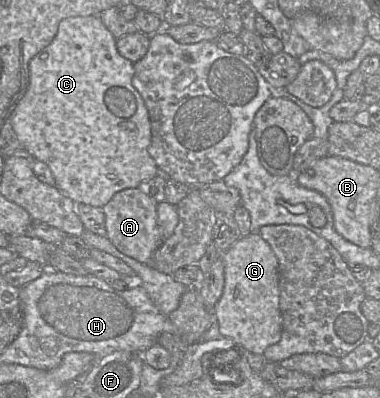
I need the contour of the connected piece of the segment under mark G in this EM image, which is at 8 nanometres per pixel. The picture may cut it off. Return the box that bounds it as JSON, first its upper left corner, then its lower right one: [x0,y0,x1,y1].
[212,233,282,354]

